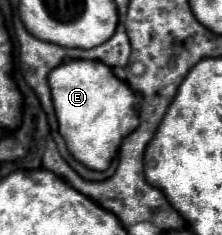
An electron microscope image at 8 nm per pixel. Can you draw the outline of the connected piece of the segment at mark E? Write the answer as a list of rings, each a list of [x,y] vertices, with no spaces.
[[[67,60],[59,64],[49,72],[49,86],[59,122],[59,134],[65,138],[73,158],[91,170],[107,170],[123,138],[127,138],[139,126],[141,96],[127,82],[119,80],[107,64],[99,60]]]

